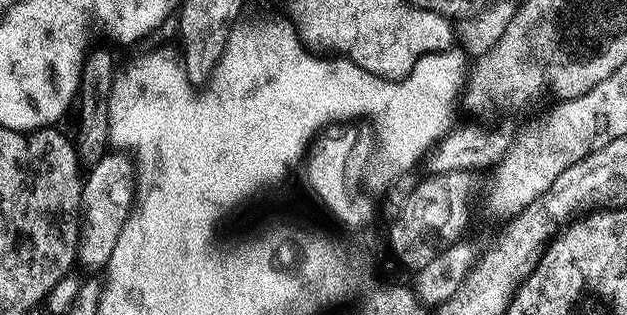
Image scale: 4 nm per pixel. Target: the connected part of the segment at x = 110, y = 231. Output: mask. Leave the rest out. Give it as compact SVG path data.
M111 151L86 174L83 181L81 220L79 222L79 247L77 261L87 269L106 270L109 255L117 244L117 235L126 223L131 207L135 204L135 168L128 156Z

